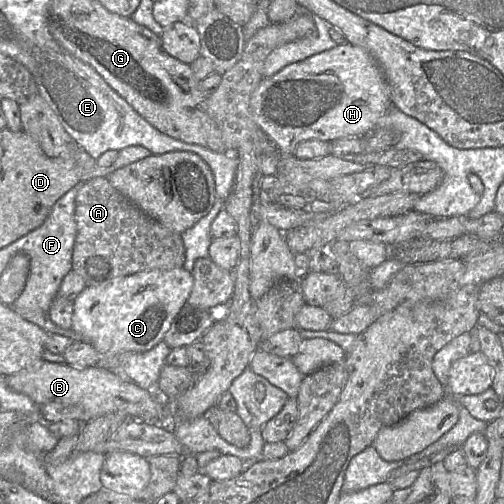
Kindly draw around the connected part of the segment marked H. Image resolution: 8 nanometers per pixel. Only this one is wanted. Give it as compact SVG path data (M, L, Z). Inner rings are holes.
M348 42L292 63L263 78L250 98L253 120L275 142L282 155L294 155L298 144L310 139L332 142L363 136L374 130L392 107L389 86L377 61L362 47Z

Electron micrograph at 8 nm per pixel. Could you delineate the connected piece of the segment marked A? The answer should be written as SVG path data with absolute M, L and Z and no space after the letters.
M96 177L83 182L83 185L78 190L75 199L75 222L77 227L77 233L72 250L72 269L83 278L83 280L86 283L86 287L98 286L101 284L111 282L116 278L132 275L146 270L170 270L174 268L183 268L185 262L185 247L183 244L182 235L169 230L161 223L159 223L157 220L147 215L138 206L129 201L124 195L122 195L118 190L116 190L105 177Z

